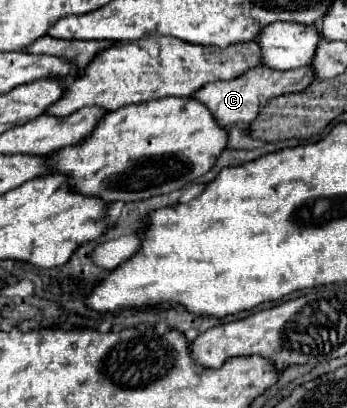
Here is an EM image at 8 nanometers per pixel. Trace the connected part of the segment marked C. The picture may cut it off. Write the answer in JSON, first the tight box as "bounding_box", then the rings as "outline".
{"bounding_box":[190,66,314,128],"outline":[[[254,66],[242,76],[234,80],[216,80],[204,84],[198,92],[194,92],[190,98],[202,102],[218,122],[218,126],[228,128],[232,124],[248,124],[256,114],[258,114],[258,102],[260,98],[274,98],[290,92],[302,92],[302,88],[308,88],[314,80],[314,74],[306,68],[294,68],[294,70],[272,70],[272,68],[262,68]]]}

